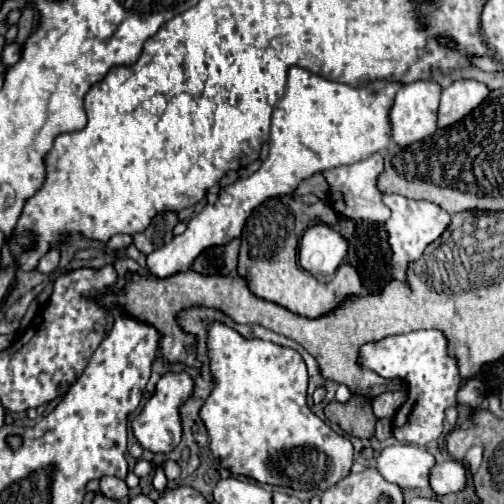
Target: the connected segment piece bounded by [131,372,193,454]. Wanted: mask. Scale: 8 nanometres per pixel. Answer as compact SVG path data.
M181 372L181 374L165 374L159 384L157 384L157 392L155 396L143 406L141 414L133 418L131 422L131 430L133 436L137 438L137 442L153 452L153 454L169 454L181 440L181 418L179 418L179 406L189 398L189 394L193 392L193 380Z

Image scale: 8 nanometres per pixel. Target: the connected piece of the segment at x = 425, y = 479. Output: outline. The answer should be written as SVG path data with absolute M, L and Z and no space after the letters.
M393 444L375 458L377 472L401 488L429 488L429 470L435 464L433 454L413 444Z

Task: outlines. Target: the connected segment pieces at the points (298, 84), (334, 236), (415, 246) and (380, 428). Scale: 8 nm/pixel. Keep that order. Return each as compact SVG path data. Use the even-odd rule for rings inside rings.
M299 66L289 68L287 92L273 108L269 156L263 160L261 168L253 176L237 180L225 188L231 196L231 206L223 206L219 200L215 204L207 204L193 220L189 220L187 230L181 236L175 236L169 244L151 252L147 256L147 268L151 274L165 278L189 270L193 260L205 248L223 246L229 240L239 238L245 220L263 200L273 196L291 196L301 180L313 174L343 164L355 164L375 152L387 150L391 144L389 110L399 88L399 82L389 80L349 86L325 80Z
M317 222L307 228L301 238L299 248L299 264L303 270L317 274L333 274L349 252L349 240L343 234L323 222Z
M385 194L383 202L391 210L391 218L383 224L387 232L387 242L393 252L393 278L405 284L405 274L411 262L419 260L423 250L435 242L449 226L449 214L443 212L437 204L425 202L425 200L411 200L399 194Z
M378 420L376 423L375 436L379 440L386 440L391 437L392 422L390 420Z

